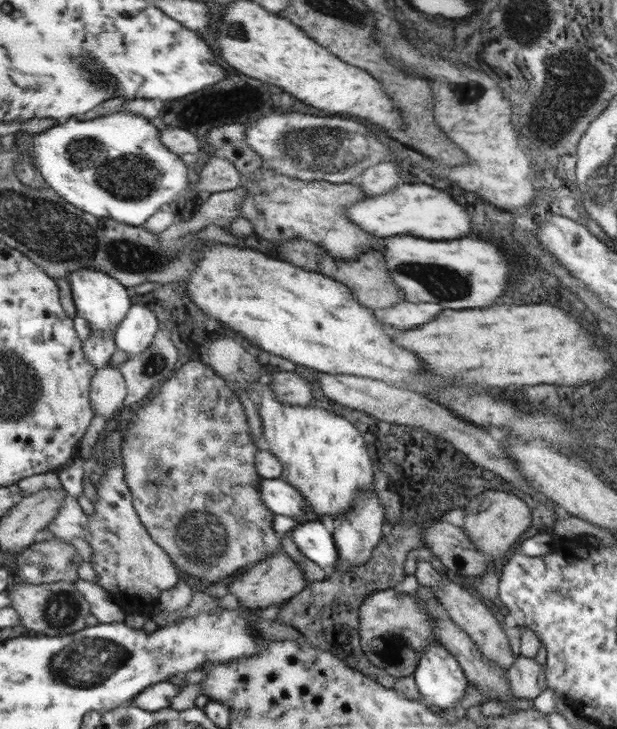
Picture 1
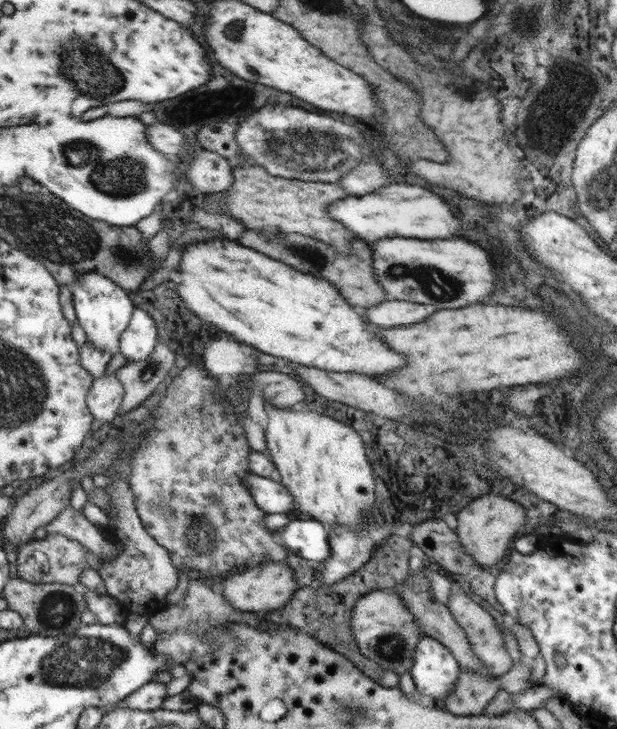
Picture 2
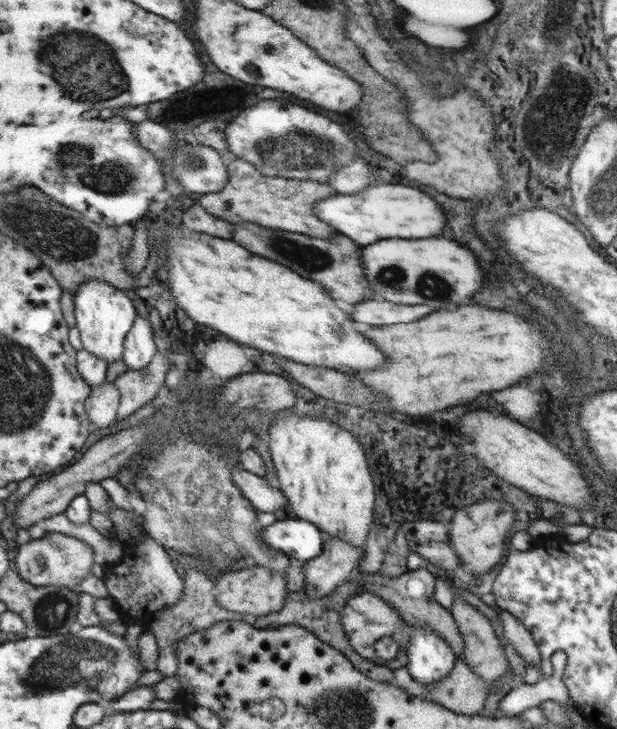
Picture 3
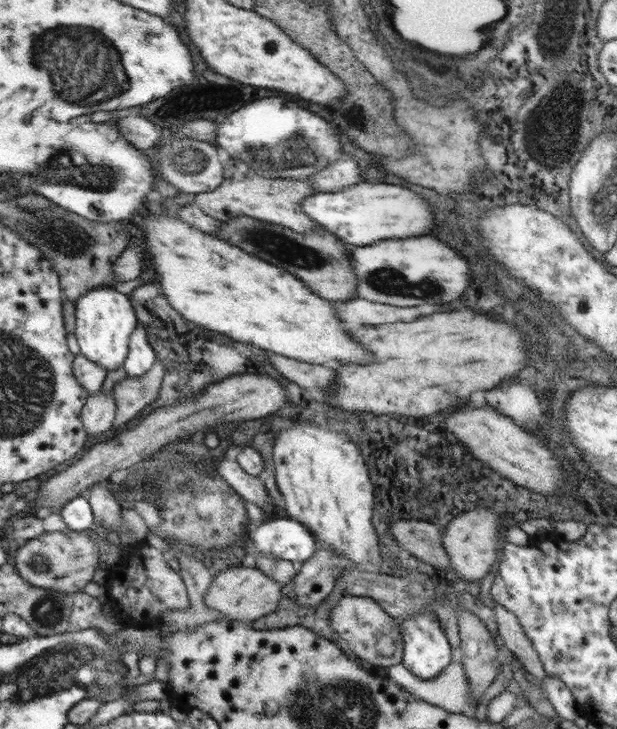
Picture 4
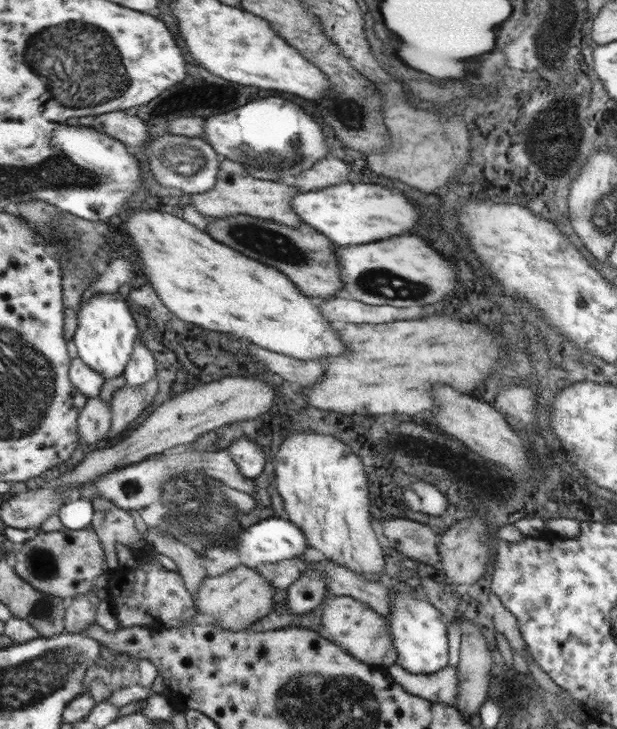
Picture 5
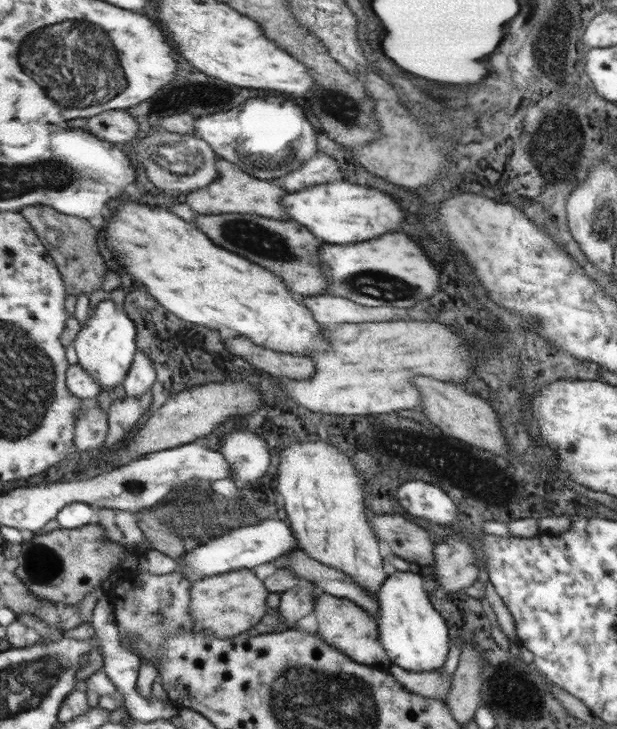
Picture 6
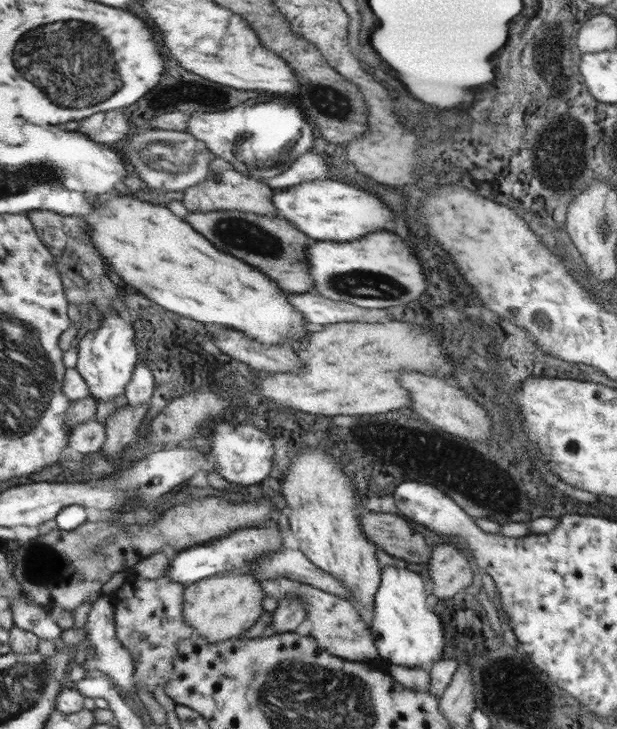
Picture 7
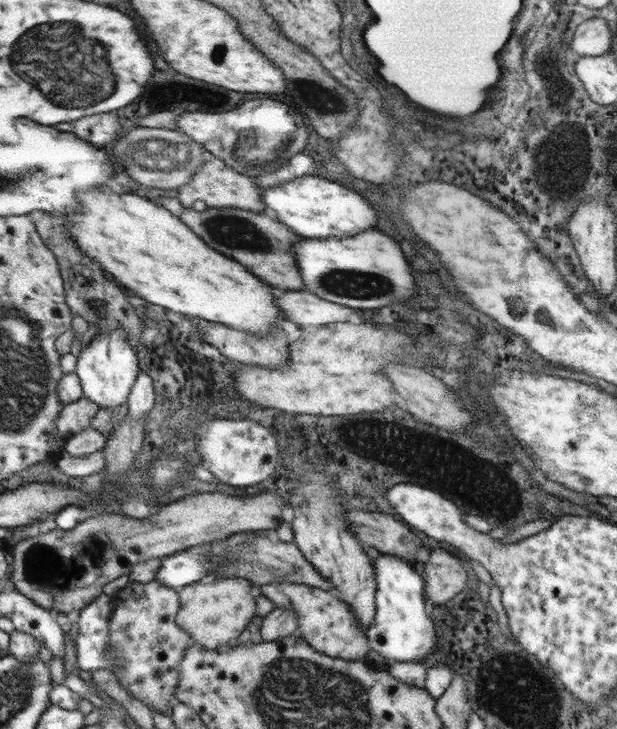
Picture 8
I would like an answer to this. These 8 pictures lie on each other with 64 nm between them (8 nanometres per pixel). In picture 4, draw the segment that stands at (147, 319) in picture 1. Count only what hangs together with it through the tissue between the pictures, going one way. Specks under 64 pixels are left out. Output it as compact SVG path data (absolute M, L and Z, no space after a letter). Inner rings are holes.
M139 323L131 335L129 349L131 350L124 365L127 375L129 377L142 377L147 372L151 372L151 368L157 362L157 354L153 350L153 346L149 344L147 328L143 323Z

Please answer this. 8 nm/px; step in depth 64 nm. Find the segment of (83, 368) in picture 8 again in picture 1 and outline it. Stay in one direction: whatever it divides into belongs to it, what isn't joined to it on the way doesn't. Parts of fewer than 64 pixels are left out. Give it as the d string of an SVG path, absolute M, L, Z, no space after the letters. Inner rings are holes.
M83 267L71 273L69 281L78 314L87 322L91 331L116 334L116 328L134 305L131 302L131 290L120 280L95 267Z

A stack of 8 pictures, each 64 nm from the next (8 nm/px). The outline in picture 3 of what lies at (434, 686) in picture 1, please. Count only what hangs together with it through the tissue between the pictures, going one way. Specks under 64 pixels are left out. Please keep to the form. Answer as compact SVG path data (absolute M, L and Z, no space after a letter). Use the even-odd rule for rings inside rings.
M410 626L409 648L405 668L415 682L431 686L443 680L453 668L455 652L429 626Z

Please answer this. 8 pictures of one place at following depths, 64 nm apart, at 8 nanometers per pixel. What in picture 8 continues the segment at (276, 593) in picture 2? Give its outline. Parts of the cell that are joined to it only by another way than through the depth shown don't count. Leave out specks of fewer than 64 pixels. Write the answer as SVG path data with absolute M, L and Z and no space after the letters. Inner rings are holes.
M244 578L215 579L210 583L197 581L179 590L182 608L178 612L178 625L188 630L191 638L209 650L229 643L249 624L255 615L256 588Z

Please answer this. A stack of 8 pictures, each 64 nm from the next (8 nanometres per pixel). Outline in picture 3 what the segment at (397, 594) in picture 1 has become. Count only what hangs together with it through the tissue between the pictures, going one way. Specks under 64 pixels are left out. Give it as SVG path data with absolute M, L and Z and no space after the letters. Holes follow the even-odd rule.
M363 591L346 600L344 607L340 610L340 621L347 635L349 644L354 648L357 654L363 658L381 665L392 671L396 668L406 666L408 659L407 649L409 648L410 626L401 615L390 605L386 603L379 595ZM381 638L391 638L391 644L397 642L398 654L395 656L377 656L375 652L375 642Z

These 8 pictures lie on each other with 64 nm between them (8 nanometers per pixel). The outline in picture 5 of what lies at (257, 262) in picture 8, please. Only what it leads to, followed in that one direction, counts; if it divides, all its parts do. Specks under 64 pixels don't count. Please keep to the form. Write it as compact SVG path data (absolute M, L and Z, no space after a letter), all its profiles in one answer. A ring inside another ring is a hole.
M239 214L225 218L211 217L207 232L213 238L219 238L219 242L223 242L225 246L231 246L233 250L247 254L247 258L257 260L257 248L259 248L259 262L282 271L304 295L310 298L325 300L340 296L343 283L335 244L308 224L300 223L297 227L285 226L267 219Z

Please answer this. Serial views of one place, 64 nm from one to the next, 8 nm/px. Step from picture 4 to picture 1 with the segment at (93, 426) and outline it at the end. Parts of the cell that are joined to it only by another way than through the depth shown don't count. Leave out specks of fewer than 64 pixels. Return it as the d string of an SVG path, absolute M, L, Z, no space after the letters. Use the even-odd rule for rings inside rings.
M107 364L96 372L91 386L91 402L97 415L113 418L113 412L117 413L124 408L127 396L127 384L119 366Z

